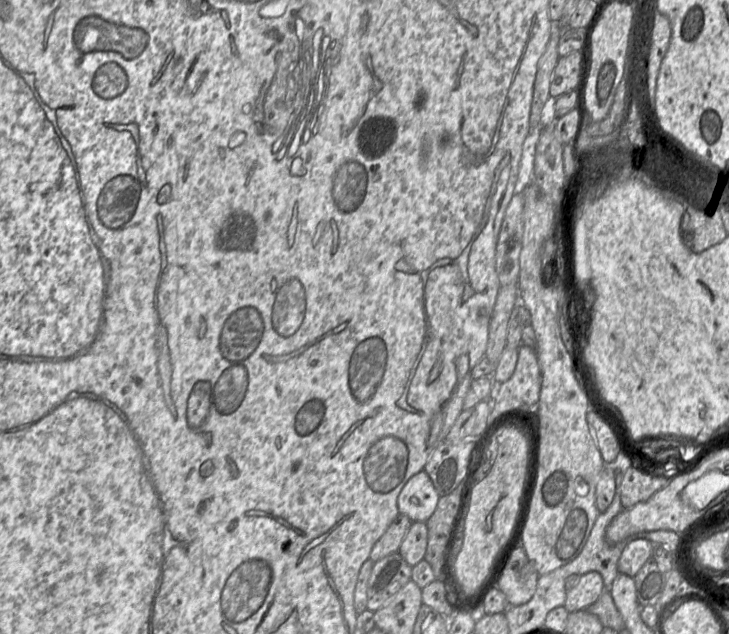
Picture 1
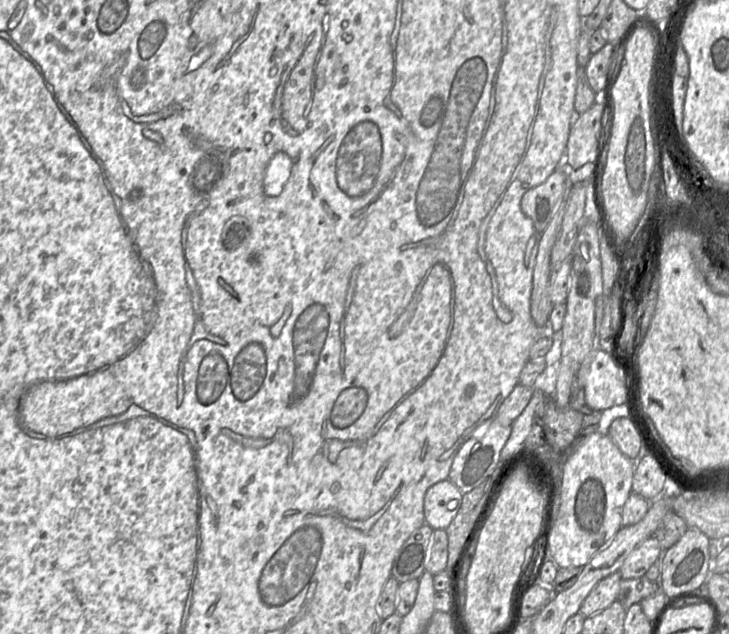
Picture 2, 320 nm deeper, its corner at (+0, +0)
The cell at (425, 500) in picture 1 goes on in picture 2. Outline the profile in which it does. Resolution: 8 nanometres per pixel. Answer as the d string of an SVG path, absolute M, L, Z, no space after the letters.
M449 479L428 488L424 496L425 523L432 529L445 530L457 514L463 493Z

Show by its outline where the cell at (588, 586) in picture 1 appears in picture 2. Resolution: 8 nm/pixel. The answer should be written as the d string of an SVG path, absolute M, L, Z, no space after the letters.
M617 571L599 581L581 604L578 613L586 618L609 607L617 600L621 580Z

